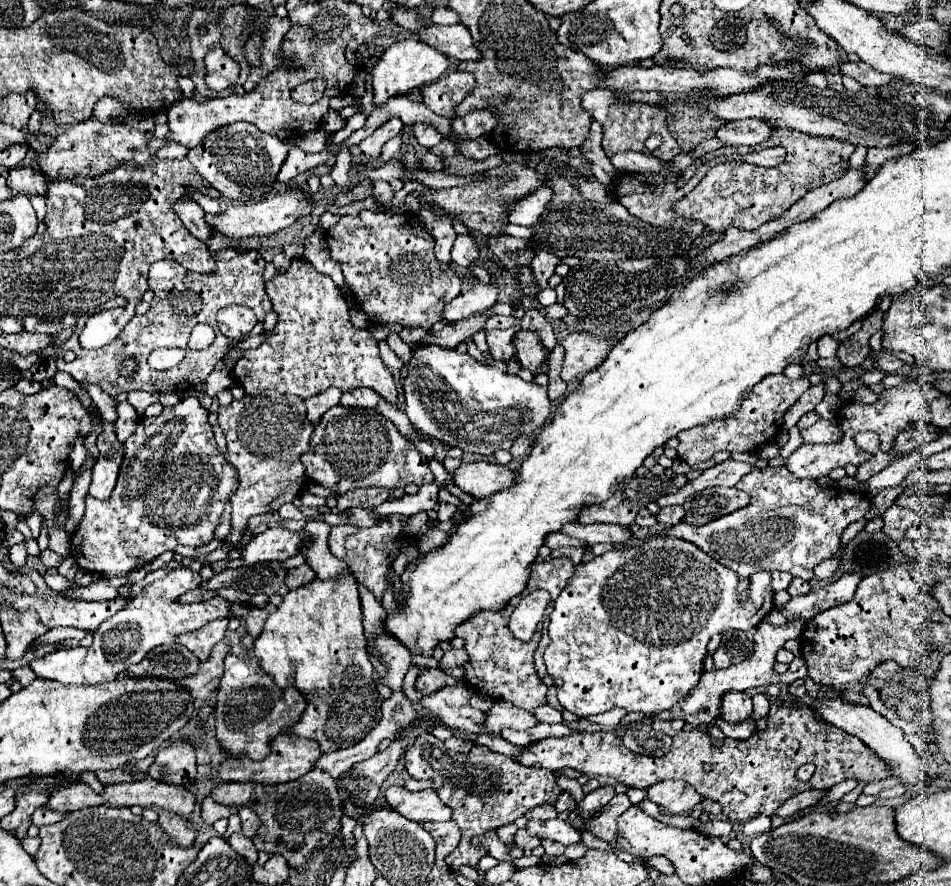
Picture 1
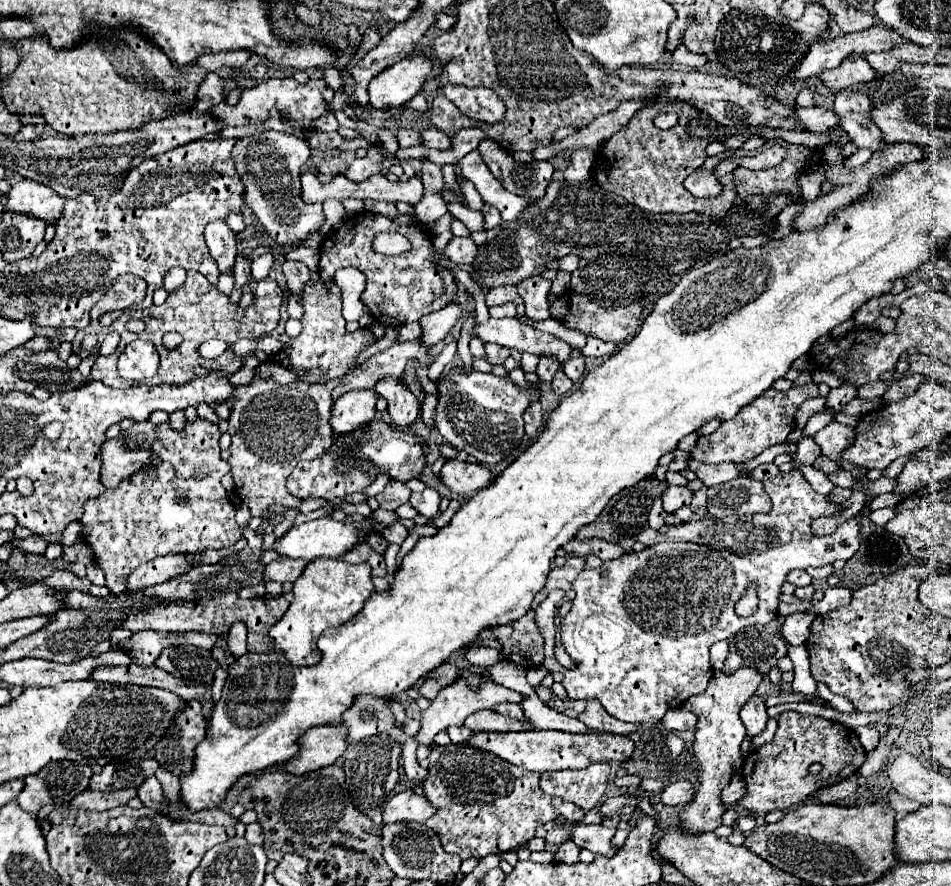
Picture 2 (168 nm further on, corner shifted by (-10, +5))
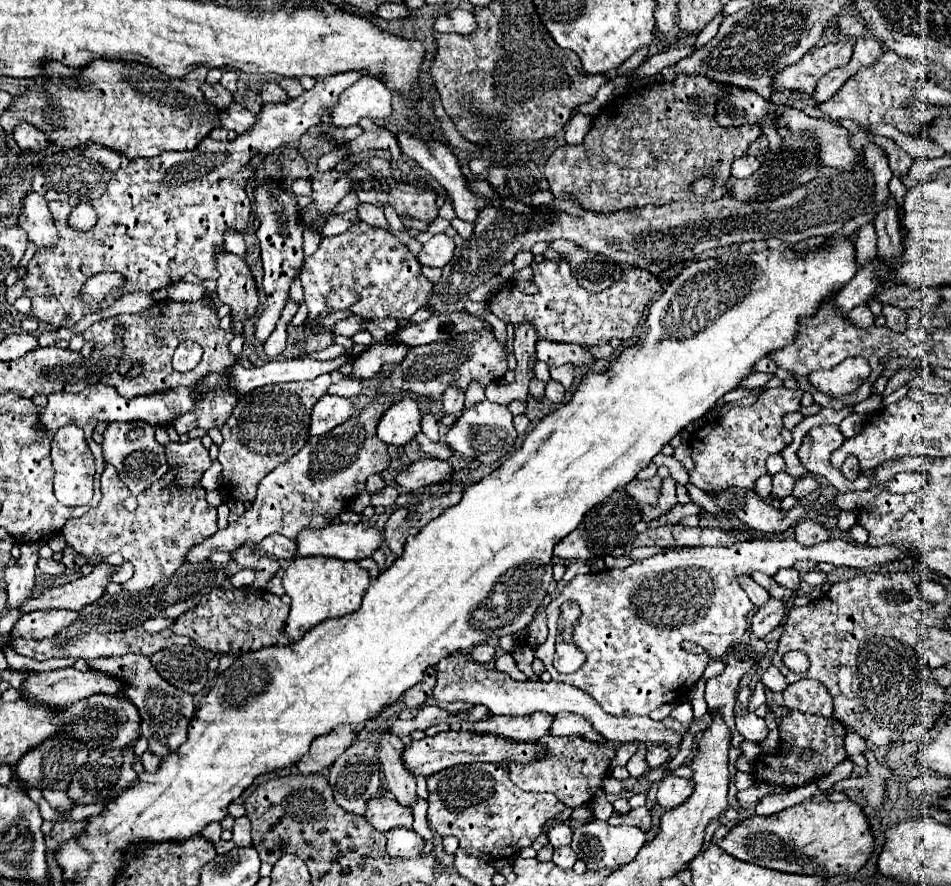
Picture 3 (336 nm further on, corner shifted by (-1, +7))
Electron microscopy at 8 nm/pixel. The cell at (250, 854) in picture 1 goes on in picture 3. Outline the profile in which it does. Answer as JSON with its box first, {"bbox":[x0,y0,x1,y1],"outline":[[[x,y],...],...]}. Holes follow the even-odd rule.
{"bbox":[231,816,251,846],"outline":[[[245,816],[235,820],[235,826],[231,832],[233,832],[233,842],[237,846],[251,846],[251,824]]]}

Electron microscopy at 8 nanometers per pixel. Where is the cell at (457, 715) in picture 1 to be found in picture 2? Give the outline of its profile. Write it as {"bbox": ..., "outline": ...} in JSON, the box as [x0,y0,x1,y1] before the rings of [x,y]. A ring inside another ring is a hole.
{"bbox":[464,710,530,732],"outline":[[[476,710],[476,714],[470,714],[466,718],[464,726],[474,732],[516,732],[516,730],[530,728],[524,722],[518,722],[508,716],[498,714],[496,710]]]}

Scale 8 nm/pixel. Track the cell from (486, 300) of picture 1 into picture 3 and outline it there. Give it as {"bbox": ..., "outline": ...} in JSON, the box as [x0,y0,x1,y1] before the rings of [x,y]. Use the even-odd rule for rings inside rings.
{"bbox":[349,340,409,380],"outline":[[[391,340],[373,342],[363,352],[363,356],[359,356],[353,362],[353,370],[351,370],[349,378],[353,378],[353,380],[373,378],[385,364],[399,364],[405,358],[407,350],[409,350],[409,346],[403,346],[403,344],[391,342]]]}

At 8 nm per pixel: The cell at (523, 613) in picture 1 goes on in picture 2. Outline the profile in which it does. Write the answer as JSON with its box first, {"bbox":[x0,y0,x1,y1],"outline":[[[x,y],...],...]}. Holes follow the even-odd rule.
{"bbox":[536,512,862,722],"outline":[[[858,512],[854,518],[840,524],[828,536],[818,536],[810,542],[790,542],[748,556],[738,556],[726,550],[714,550],[710,546],[688,542],[660,542],[656,546],[644,548],[642,552],[631,552],[614,560],[606,560],[598,568],[582,570],[574,580],[576,598],[572,600],[572,608],[560,622],[562,644],[570,658],[576,662],[576,668],[568,670],[554,658],[554,616],[564,598],[562,590],[552,590],[546,600],[540,602],[536,608],[536,626],[540,626],[546,650],[542,665],[550,673],[564,674],[562,684],[572,700],[598,700],[610,716],[622,722],[660,722],[660,718],[668,710],[678,708],[686,698],[704,692],[708,680],[712,678],[708,650],[714,642],[726,638],[730,640],[736,632],[750,624],[768,624],[776,618],[780,588],[790,570],[824,566],[832,564],[838,558],[848,560],[856,554],[860,520],[862,514]],[[750,582],[758,584],[760,606],[750,618],[740,618],[734,612],[734,604]]]}

